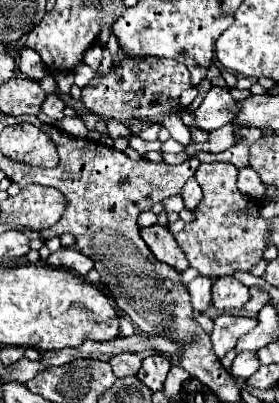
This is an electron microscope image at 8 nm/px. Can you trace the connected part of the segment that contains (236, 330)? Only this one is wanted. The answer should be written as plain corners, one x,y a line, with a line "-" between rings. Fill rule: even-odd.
221,314
215,318
215,328
211,332
211,344
215,356
221,360
229,350
237,346
237,340
241,334
247,334
257,326
255,318
249,316
233,316
233,314

